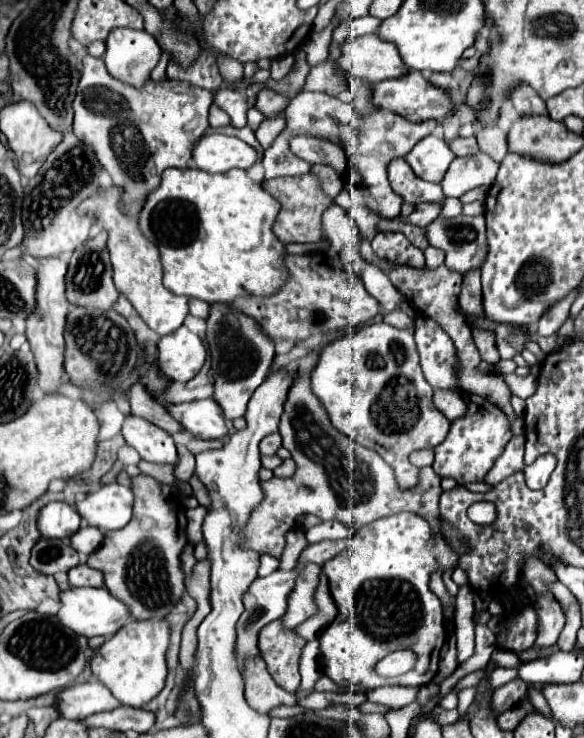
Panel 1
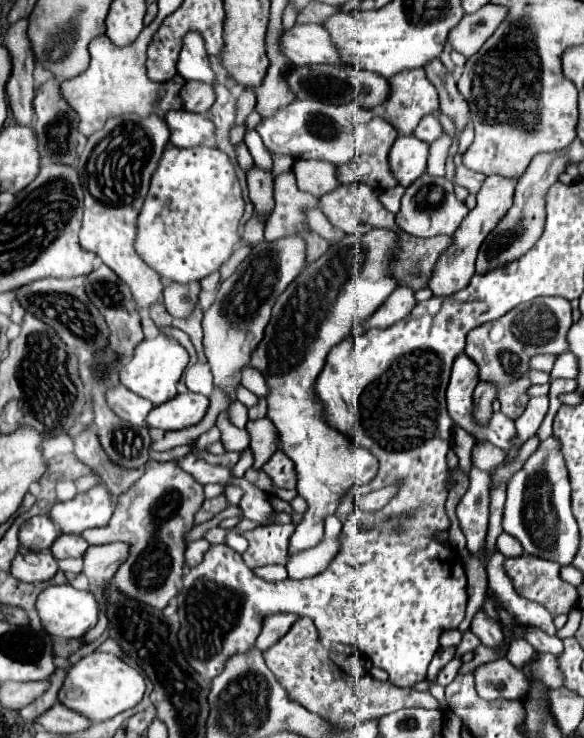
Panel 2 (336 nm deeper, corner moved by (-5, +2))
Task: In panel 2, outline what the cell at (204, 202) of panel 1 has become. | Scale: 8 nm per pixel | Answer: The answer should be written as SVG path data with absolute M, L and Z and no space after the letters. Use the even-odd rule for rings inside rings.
M168 148L152 176L150 192L138 216L136 252L164 280L200 282L218 272L242 242L238 228L244 198L236 170L218 148Z

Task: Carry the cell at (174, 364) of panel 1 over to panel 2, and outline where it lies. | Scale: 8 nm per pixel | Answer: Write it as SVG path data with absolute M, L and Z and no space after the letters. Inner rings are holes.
M158 334L156 338L142 340L136 346L132 360L126 366L122 366L122 370L120 370L120 382L126 388L130 388L134 394L144 396L144 398L152 400L158 406L158 404L164 404L166 400L170 400L178 394L176 384L182 378L182 372L184 372L188 360L190 360L190 356L184 350L184 346L174 342L166 334Z

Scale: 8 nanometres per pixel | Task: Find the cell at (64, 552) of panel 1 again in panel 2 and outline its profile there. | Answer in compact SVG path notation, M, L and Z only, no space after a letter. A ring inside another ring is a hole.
M20 548L14 562L12 574L22 582L48 582L58 572L58 560L54 560L52 552L30 552L28 548Z

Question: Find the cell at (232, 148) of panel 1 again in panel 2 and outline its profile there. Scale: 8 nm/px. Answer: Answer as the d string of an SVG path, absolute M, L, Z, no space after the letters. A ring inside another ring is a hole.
M174 110L166 114L166 124L170 128L170 142L178 148L214 146L214 124L202 116L188 110Z

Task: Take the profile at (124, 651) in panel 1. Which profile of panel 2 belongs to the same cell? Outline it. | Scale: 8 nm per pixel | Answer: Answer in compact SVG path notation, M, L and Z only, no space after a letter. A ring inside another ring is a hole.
M92 652L68 670L68 678L64 680L58 698L66 708L80 712L94 722L102 722L128 708L134 708L142 700L144 692L146 682L138 670L132 670L124 660L114 654Z

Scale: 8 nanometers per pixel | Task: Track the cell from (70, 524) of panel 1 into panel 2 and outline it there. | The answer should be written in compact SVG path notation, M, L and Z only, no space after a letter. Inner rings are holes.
M48 514L34 516L20 528L20 544L30 550L48 550L60 536L60 528L48 518Z

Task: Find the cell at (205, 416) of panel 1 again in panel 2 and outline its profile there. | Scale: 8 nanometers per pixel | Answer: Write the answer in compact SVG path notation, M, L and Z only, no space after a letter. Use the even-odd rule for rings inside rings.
M194 392L178 394L166 404L154 406L146 422L152 428L160 428L160 430L182 430L202 422L208 412L208 404L210 404L208 398L202 394L194 394Z

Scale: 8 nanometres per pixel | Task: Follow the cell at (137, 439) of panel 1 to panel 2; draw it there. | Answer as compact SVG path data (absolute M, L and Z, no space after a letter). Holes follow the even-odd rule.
M118 386L118 388L110 388L108 394L106 394L106 400L110 404L110 408L126 422L134 424L134 426L140 426L140 428L146 428L146 416L150 414L150 410L154 408L154 404L134 392L130 392L128 388L124 386Z

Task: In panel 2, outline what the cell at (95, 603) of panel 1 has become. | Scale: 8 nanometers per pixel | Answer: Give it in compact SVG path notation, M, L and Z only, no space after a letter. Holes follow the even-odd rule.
M70 584L62 586L48 586L40 592L36 600L36 610L42 618L42 626L48 634L52 636L62 636L62 638L82 638L90 628L98 624L98 604L94 596L86 590L76 590Z

